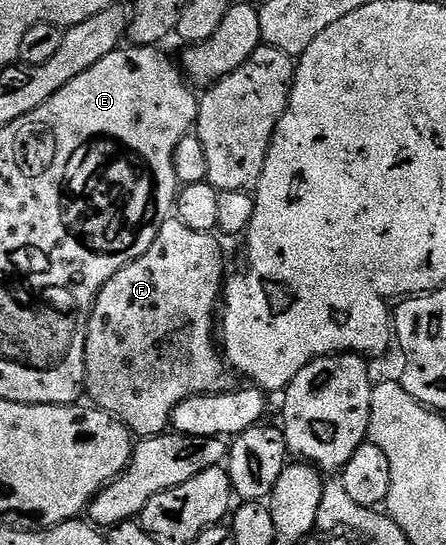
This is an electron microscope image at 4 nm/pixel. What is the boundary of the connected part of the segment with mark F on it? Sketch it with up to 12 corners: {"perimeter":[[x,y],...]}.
{"perimeter":[[177,216],[104,284],[86,390],[139,439],[231,385],[222,246]]}

